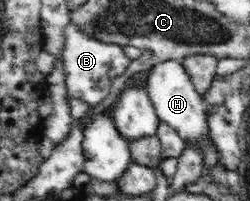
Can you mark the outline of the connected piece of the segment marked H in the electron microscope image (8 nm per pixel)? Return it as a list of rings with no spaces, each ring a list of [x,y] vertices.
[[[175,60],[162,61],[161,64],[153,66],[148,72],[146,84],[148,84],[146,86],[148,95],[160,121],[167,124],[171,130],[175,130],[175,133],[186,145],[197,149],[197,153],[203,157],[204,170],[210,171],[217,165],[223,165],[220,162],[220,154],[214,147],[213,138],[211,138],[211,129],[209,129],[203,97],[193,87],[192,77],[185,71],[184,66]]]

